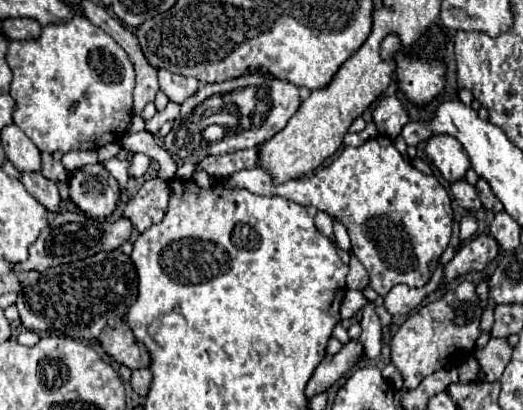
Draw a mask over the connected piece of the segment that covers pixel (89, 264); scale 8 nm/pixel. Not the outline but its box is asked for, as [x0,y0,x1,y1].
[18,248,150,368]

